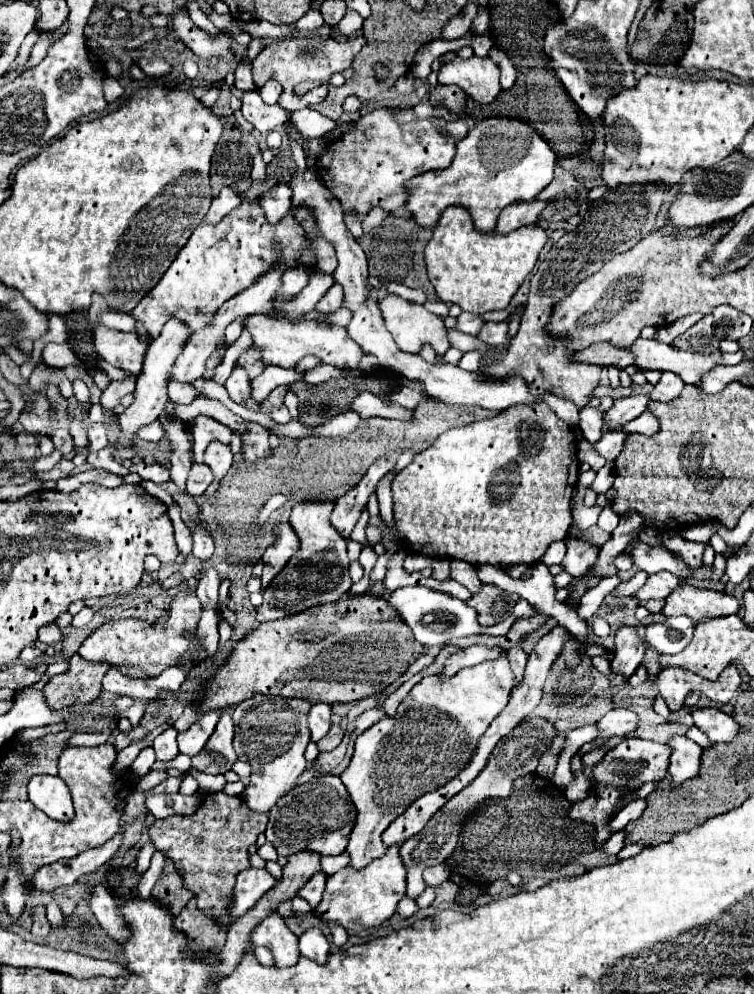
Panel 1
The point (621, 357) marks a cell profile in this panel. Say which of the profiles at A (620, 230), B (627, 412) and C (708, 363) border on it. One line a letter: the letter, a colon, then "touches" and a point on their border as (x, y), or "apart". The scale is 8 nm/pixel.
A: touches (585, 362)
B: apart
C: touches (631, 353)

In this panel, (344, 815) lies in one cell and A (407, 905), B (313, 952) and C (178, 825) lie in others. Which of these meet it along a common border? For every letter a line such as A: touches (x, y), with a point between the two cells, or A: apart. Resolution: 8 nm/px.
A: apart
B: apart
C: touches (267, 823)

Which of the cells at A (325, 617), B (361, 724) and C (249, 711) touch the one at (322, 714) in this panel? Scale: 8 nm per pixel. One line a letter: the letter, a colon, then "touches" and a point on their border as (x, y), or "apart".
A: touches (322, 702)
B: apart
C: touches (307, 723)

